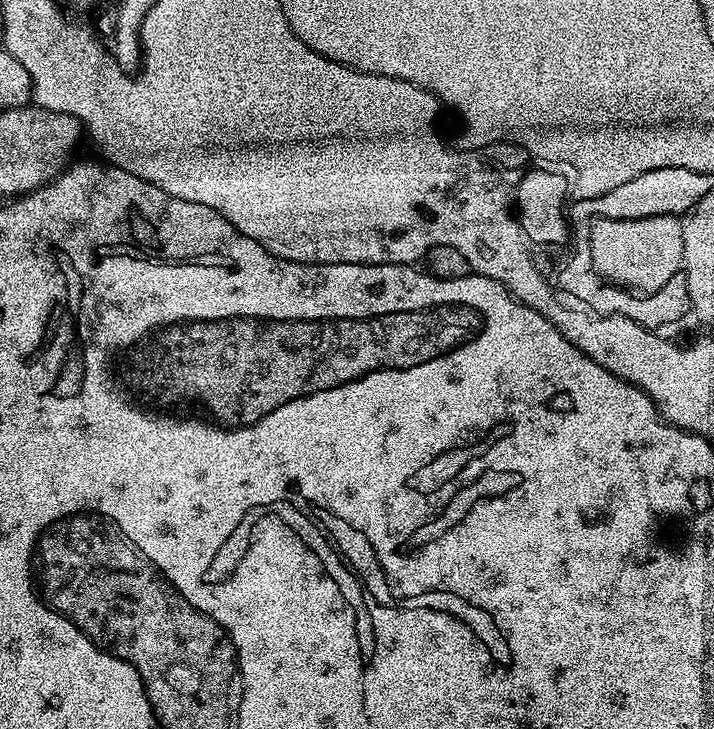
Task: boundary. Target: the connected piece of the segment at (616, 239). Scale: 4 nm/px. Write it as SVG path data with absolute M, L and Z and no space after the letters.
M670 210L652 212L638 212L638 214L602 214L591 213L586 216L584 225L588 228L587 245L590 248L590 263L595 266L594 271L605 282L616 285L620 289L632 290L637 284L643 293L648 288L659 288L660 284L672 275L680 258L680 224L676 213Z

